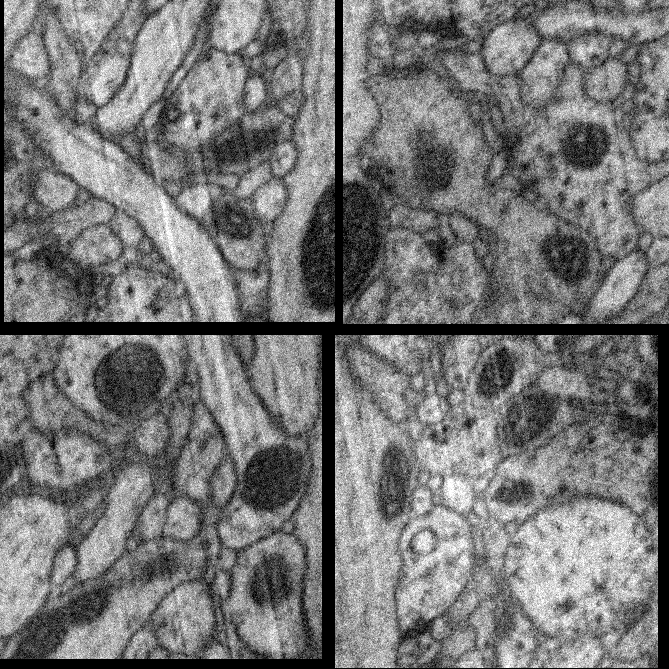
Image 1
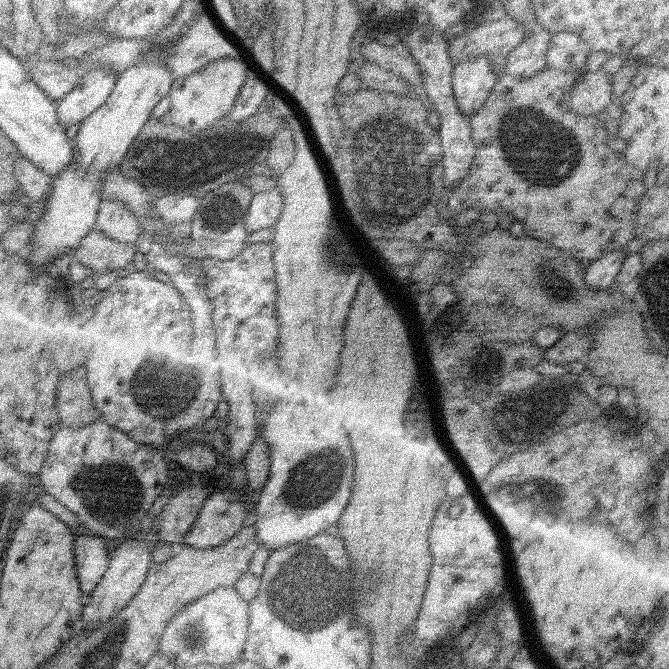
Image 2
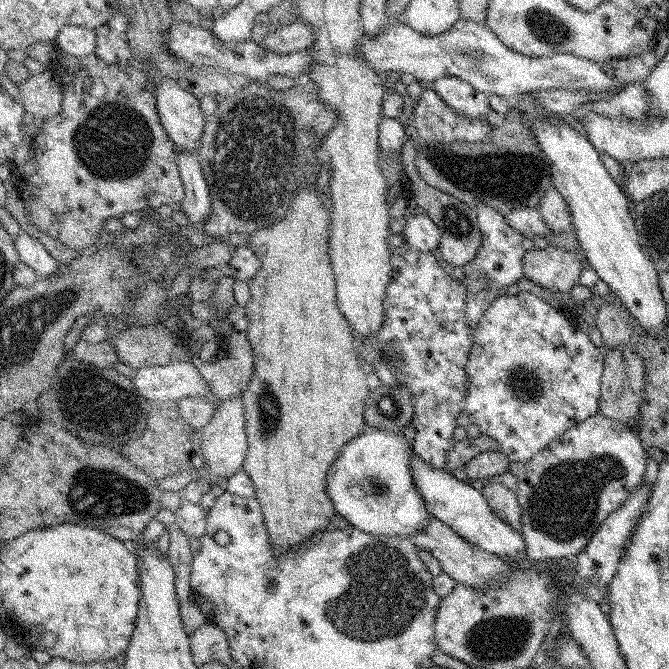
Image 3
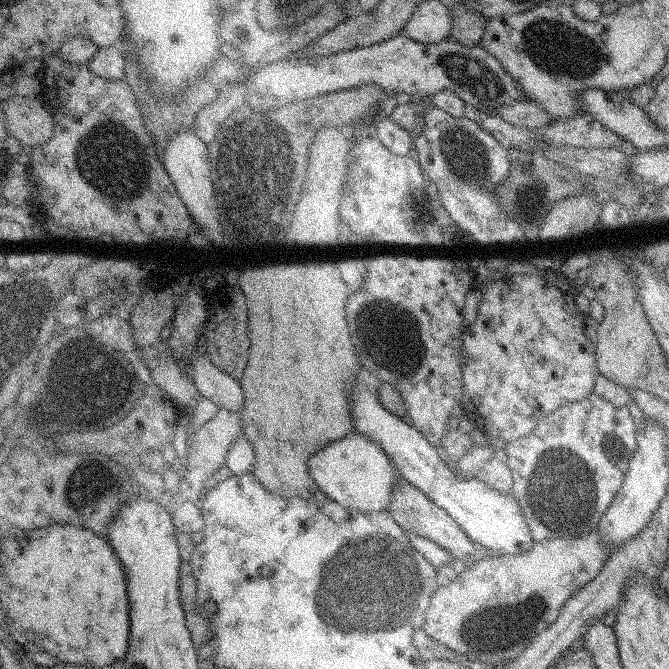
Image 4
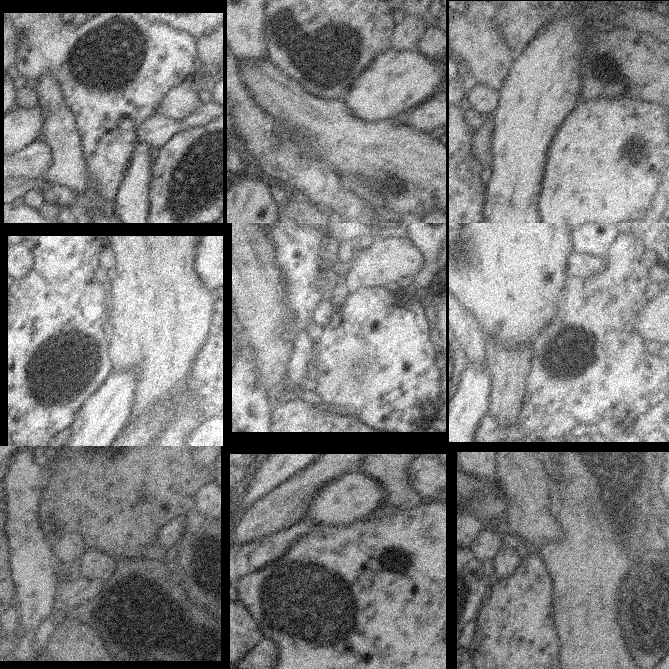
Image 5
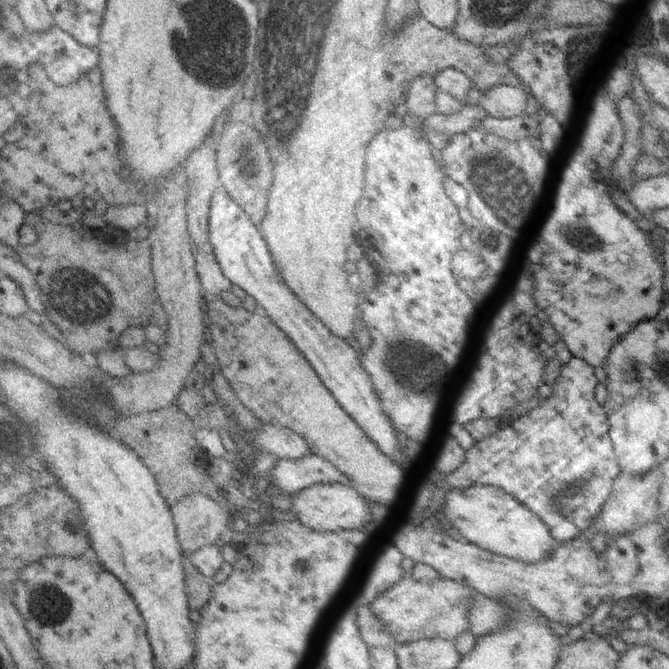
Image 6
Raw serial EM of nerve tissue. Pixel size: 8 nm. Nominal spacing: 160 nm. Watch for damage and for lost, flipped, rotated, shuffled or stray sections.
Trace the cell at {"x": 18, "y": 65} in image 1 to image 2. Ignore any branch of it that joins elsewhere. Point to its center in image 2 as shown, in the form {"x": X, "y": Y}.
{"x": 57, "y": 81}

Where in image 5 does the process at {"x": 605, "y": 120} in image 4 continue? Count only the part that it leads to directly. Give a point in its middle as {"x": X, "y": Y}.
{"x": 15, "y": 132}

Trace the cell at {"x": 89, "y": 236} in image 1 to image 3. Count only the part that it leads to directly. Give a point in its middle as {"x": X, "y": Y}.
{"x": 553, "y": 269}

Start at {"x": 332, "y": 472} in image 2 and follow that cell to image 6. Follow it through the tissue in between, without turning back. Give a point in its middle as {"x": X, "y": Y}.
{"x": 338, "y": 507}

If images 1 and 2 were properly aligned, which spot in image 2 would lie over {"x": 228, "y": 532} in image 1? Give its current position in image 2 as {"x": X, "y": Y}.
{"x": 263, "y": 539}

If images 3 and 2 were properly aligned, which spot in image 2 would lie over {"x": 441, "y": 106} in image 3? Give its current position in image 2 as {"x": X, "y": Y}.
{"x": 232, "y": 94}

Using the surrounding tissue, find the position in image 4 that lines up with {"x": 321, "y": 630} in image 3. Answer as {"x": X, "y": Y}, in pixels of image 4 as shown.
{"x": 320, "y": 618}

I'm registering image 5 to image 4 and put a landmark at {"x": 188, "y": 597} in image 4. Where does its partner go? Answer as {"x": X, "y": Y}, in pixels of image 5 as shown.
{"x": 483, "y": 163}

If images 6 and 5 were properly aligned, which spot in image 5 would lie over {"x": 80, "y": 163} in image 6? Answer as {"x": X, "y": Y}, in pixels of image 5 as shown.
{"x": 599, "y": 377}

